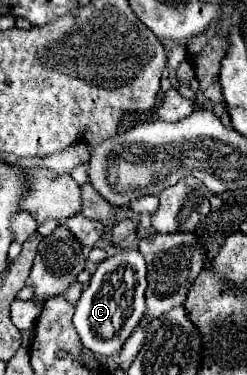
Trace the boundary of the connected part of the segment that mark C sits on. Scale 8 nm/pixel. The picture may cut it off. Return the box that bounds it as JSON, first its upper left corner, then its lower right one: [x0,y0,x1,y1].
[74,248,148,356]

